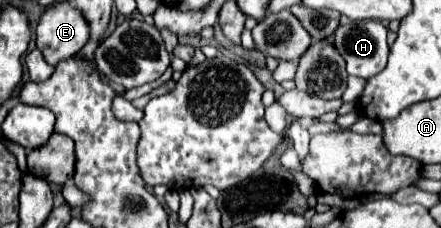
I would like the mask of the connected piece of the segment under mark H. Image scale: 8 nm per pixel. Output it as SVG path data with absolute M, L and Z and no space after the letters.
M343 21L333 37L335 49L343 55L347 63L347 73L369 79L377 75L387 65L389 45L387 45L387 27L381 21Z

